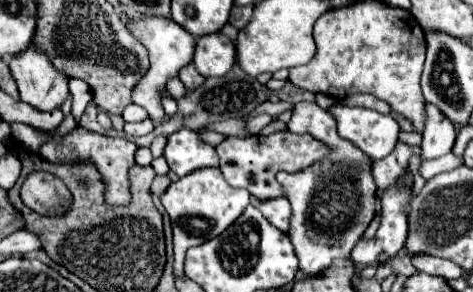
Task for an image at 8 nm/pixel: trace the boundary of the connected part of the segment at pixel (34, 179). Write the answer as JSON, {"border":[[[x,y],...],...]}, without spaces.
{"border":[[[31,172],[21,188],[25,206],[39,214],[57,214],[59,206],[69,206],[73,200],[67,186],[49,172]]]}

